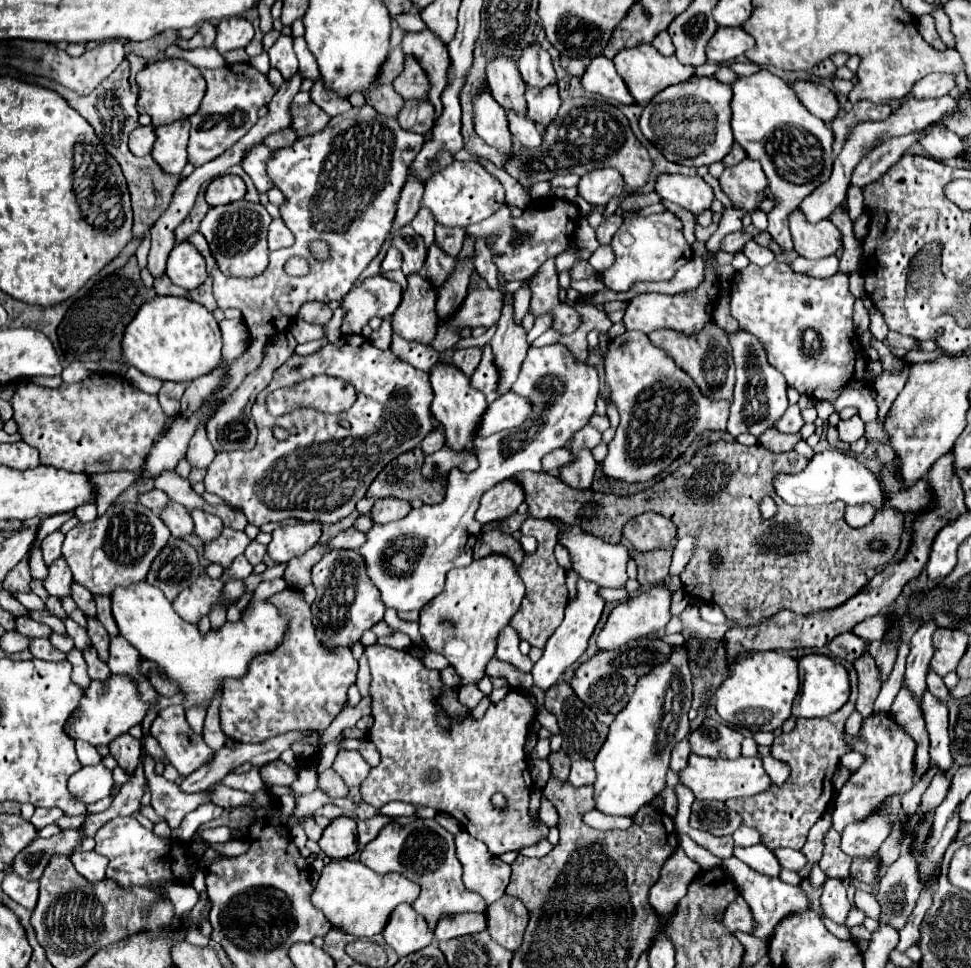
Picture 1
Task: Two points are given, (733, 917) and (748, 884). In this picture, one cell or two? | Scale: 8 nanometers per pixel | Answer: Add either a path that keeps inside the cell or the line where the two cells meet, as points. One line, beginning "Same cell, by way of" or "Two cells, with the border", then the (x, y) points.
Two cells, with the border (740, 895), (745, 899), (745, 902), (749, 904), (753, 916), (758, 921), (758, 926), (756, 927), (756, 930), (753, 932), (753, 935)

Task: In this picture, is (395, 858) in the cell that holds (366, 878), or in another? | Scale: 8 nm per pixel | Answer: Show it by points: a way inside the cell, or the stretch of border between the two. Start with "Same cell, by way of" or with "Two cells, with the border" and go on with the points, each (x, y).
Two cells, with the border (360, 861), (377, 874), (399, 873), (415, 882), (415, 884), (418, 884), (420, 886), (420, 894), (412, 905)

